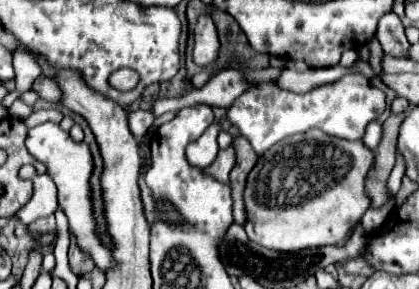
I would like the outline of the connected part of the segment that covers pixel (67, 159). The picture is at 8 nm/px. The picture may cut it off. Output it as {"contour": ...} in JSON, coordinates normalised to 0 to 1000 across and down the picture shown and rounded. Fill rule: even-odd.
{"contour":[[[98,426],[79,446],[69,446],[60,502],[88,557],[112,571],[112,606],[136,640],[141,716],[150,723],[150,737],[165,758],[165,799],[184,827],[189,862],[208,889],[217,889],[217,903],[227,910],[227,924],[236,938],[255,945],[260,931],[270,931],[274,889],[270,889],[265,862],[255,862],[241,841],[241,827],[232,813],[232,765],[222,751],[222,689],[217,689],[217,633],[212,633],[217,599],[222,599],[222,536],[217,536],[212,502],[203,488],[193,488],[193,495],[174,488],[169,467],[155,460],[136,426]]]}

